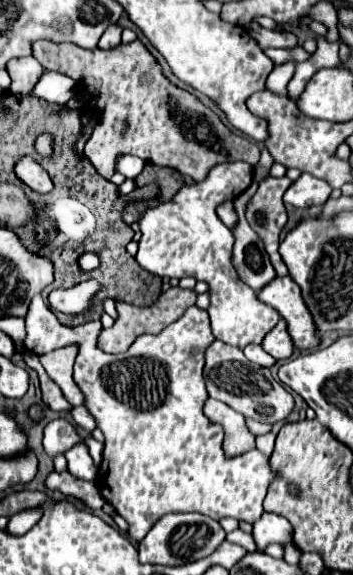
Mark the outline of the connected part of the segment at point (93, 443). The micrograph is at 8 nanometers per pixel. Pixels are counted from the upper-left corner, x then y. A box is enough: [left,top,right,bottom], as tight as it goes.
[84,436,104,467]

